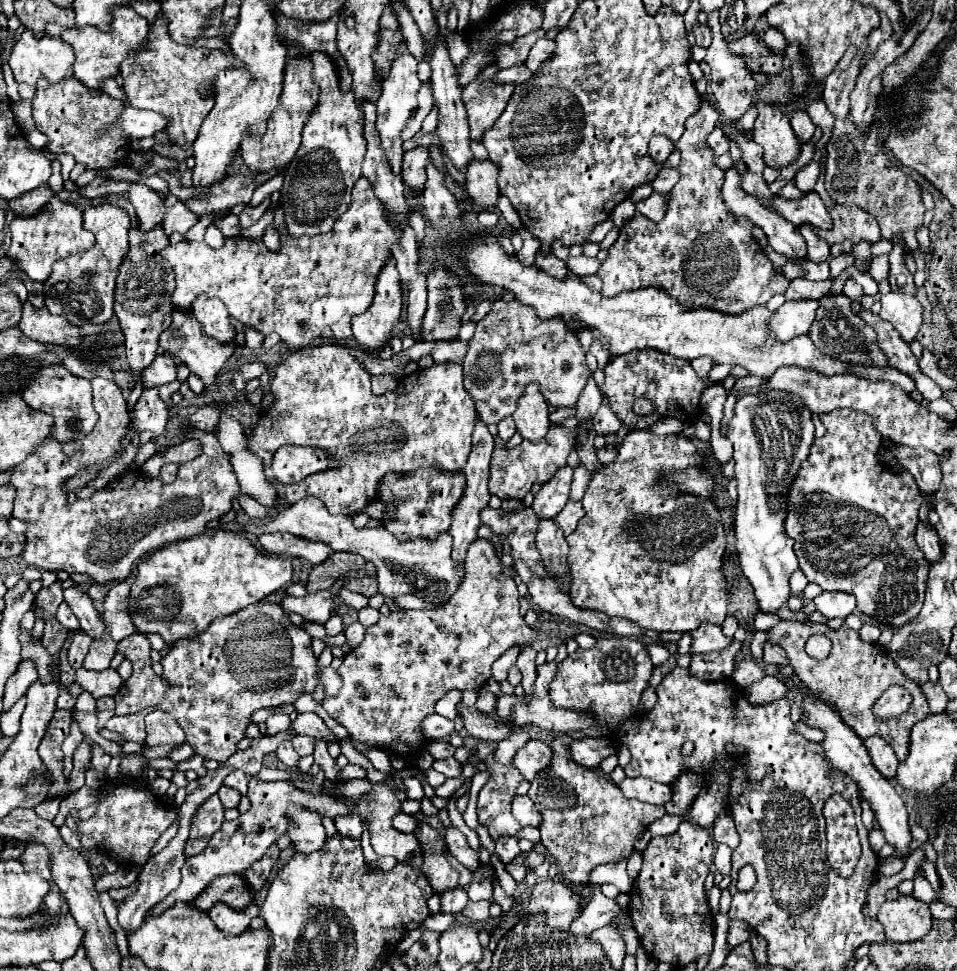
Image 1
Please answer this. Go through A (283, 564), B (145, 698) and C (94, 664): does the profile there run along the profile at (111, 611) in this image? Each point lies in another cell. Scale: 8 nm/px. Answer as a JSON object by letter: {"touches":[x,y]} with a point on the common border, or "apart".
{"A":{"touches":[128,612]},"B":{"touches":[126,636]},"C":{"touches":[110,636]}}

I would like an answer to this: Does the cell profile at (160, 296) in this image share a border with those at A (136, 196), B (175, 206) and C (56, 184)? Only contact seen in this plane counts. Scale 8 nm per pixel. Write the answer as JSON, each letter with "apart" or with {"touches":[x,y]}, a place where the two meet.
{"A":{"touches":[148,229]},"B":{"touches":[163,229]},"C":"apart"}

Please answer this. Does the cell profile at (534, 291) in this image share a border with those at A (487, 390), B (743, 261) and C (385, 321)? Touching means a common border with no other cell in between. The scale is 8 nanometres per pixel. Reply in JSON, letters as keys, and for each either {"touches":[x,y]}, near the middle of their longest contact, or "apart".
{"A":{"touches":[537,315]},"B":{"touches":[679,301]},"C":"apart"}

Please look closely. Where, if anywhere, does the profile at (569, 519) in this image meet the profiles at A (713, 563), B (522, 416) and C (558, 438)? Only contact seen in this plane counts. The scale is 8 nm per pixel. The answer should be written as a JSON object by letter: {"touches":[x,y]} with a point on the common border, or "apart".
{"A":{"touches":[579,521]},"B":"apart","C":"apart"}

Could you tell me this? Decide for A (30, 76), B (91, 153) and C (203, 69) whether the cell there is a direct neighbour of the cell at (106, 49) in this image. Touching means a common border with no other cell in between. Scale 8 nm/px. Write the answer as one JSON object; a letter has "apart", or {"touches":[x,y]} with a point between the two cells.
{"A":{"touches":[68,45]},"B":{"touches":[84,84]},"C":{"touches":[137,53]}}

